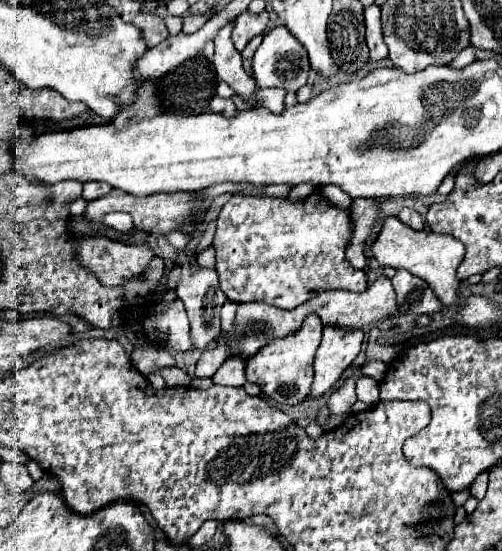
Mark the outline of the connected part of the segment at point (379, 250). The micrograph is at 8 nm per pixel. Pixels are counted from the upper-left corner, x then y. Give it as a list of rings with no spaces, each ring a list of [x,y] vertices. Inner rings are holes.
[[[389,217],[383,225],[383,231],[379,233],[377,241],[371,247],[373,257],[383,265],[383,267],[395,267],[395,269],[407,269],[411,275],[421,277],[427,281],[433,289],[433,293],[439,297],[439,301],[447,307],[457,305],[459,301],[459,277],[457,277],[457,267],[461,265],[465,257],[465,247],[461,241],[453,239],[447,233],[431,233],[431,231],[413,231],[411,227],[403,225],[397,217]]]

